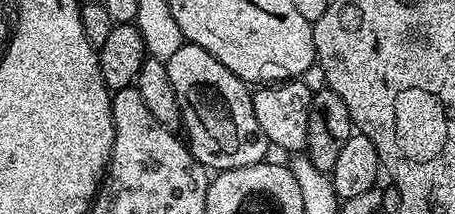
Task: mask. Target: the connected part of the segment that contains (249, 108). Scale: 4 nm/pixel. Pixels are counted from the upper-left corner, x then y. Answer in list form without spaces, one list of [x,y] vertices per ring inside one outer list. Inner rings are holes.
[[[188,44],[181,45],[164,64],[179,100],[184,137],[200,166],[220,172],[265,161],[270,144],[255,120],[253,94],[242,78],[219,64],[211,52]]]

